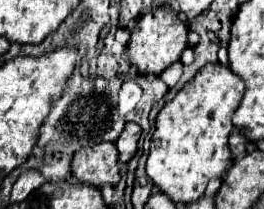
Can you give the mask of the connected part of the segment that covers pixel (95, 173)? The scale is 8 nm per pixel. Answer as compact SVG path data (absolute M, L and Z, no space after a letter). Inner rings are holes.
M97 143L93 147L83 147L75 153L71 163L71 173L75 169L75 177L79 183L87 185L117 185L119 175L119 163L117 163L119 151L113 143Z

